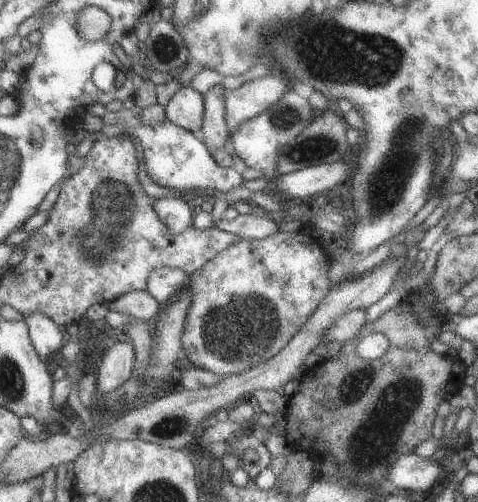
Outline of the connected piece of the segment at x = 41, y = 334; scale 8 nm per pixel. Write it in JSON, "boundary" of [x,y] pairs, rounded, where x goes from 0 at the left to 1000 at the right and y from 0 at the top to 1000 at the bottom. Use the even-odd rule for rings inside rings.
{"boundary":[[[73,622],[48,637],[56,645],[61,681],[65,681],[69,697],[77,701],[82,717],[98,721],[103,713],[111,713],[132,693],[136,669],[128,669],[128,661],[119,657],[119,645],[103,629]]]}

